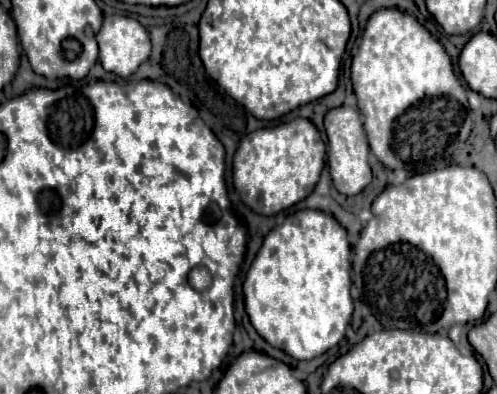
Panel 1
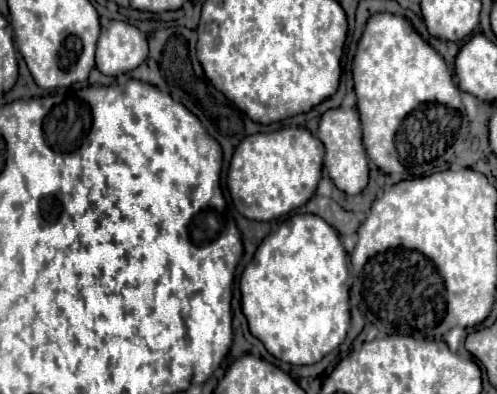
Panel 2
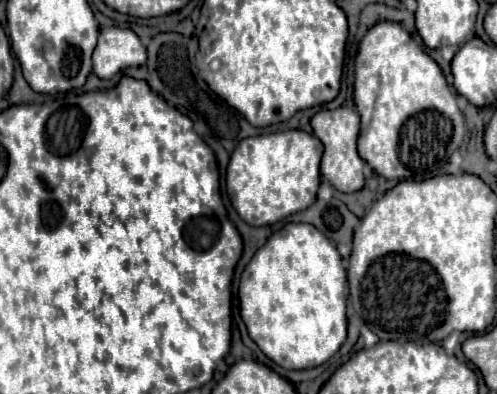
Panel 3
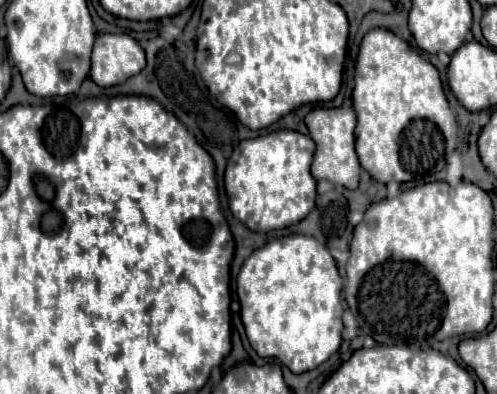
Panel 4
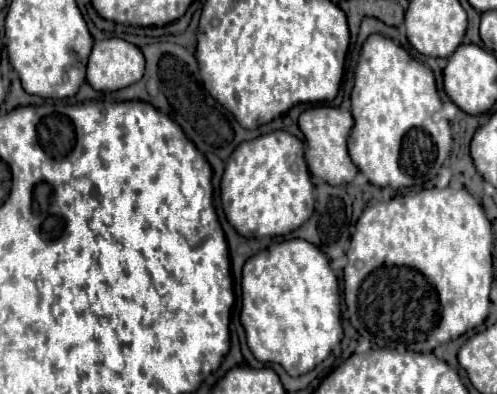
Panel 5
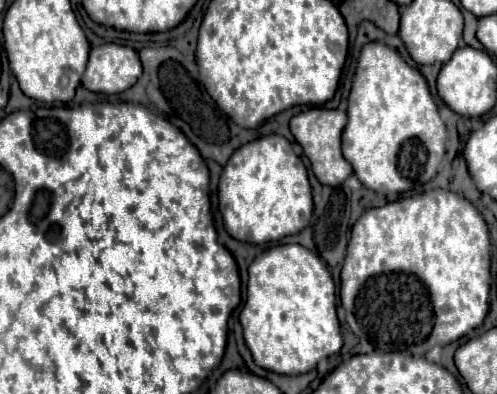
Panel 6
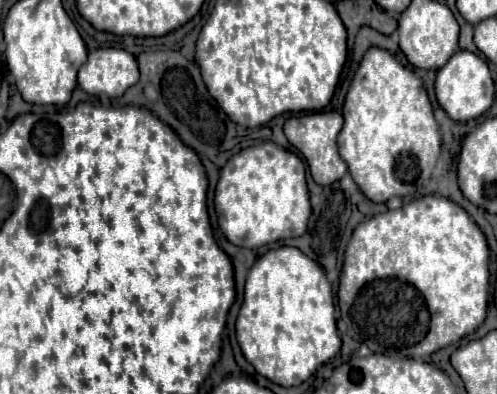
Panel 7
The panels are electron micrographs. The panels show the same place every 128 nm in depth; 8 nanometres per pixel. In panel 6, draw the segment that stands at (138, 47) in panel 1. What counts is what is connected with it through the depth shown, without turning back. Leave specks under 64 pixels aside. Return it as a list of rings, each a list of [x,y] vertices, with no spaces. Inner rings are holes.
[[[102,44],[90,52],[82,86],[90,92],[118,94],[128,90],[142,74],[138,54],[128,46]]]

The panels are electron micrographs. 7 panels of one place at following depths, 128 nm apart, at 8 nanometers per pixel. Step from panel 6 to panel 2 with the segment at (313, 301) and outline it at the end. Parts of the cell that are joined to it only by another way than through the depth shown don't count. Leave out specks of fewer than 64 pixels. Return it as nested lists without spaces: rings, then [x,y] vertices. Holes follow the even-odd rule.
[[[296,214],[282,222],[276,232],[268,234],[240,278],[242,312],[252,336],[256,336],[274,358],[296,366],[320,362],[346,340],[350,326],[348,290],[348,258],[340,238],[330,224],[312,214]]]

